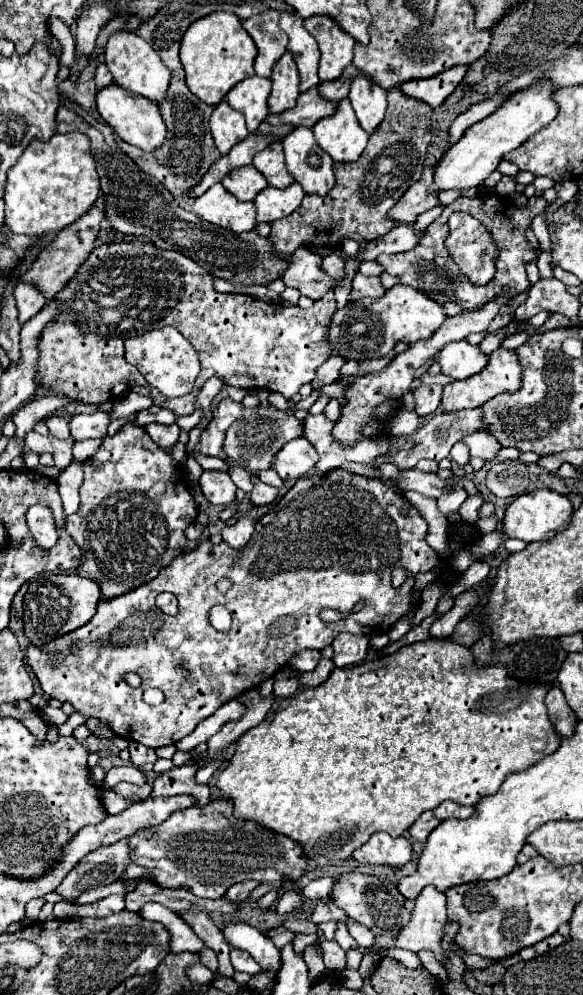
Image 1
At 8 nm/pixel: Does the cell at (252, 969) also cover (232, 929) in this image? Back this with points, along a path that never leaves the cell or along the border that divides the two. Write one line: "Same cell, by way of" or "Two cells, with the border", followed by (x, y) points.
Two cells, with the border (230, 948), (239, 948), (240, 950), (247, 951), (247, 953), (251, 954), (251, 957), (255, 959), (257, 963), (259, 963), (262, 970)

